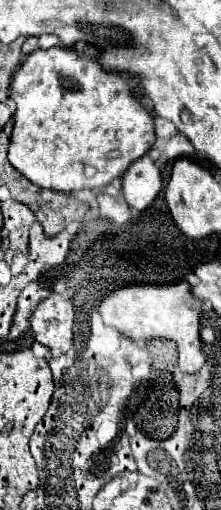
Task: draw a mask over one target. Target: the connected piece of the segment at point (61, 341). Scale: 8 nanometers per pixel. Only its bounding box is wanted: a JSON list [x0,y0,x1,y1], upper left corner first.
[31,293,73,353]

